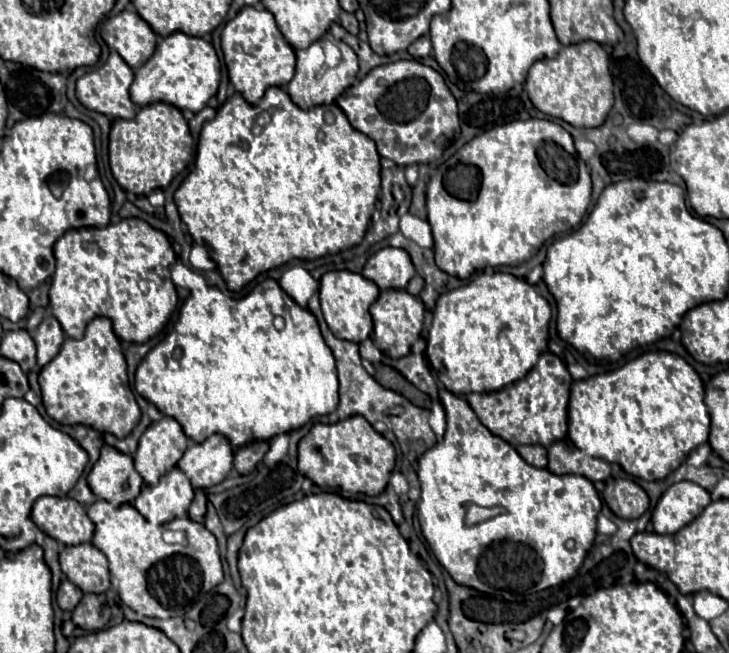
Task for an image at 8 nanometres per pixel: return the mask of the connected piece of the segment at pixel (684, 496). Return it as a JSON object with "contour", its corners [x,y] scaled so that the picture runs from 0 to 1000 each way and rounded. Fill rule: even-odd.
{"contour":[[[936,735],[922,741],[903,766],[894,784],[894,802],[900,818],[927,818],[933,809],[947,802],[968,775],[974,757],[952,738]]]}

